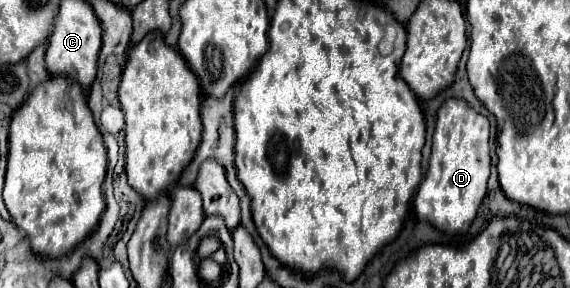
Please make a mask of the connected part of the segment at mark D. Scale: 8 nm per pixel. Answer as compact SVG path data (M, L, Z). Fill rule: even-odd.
M446 99L438 109L436 131L432 137L432 155L426 177L416 193L414 209L418 217L430 219L444 233L468 231L486 195L490 177L488 131L488 119L476 113L464 99Z

